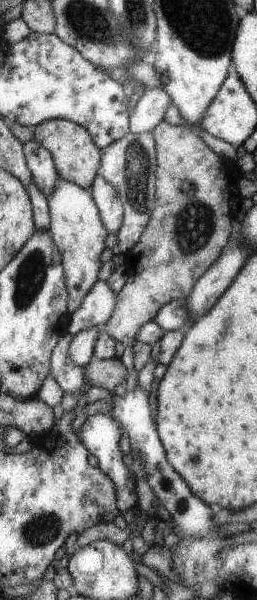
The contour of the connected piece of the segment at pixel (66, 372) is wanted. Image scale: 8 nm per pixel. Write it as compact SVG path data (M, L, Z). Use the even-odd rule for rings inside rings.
M66 332L57 340L57 344L50 354L48 373L53 376L63 392L77 394L77 392L83 392L87 388L87 384L83 380L83 366L71 364L71 360L67 358L67 348L69 348L72 338L73 335Z

